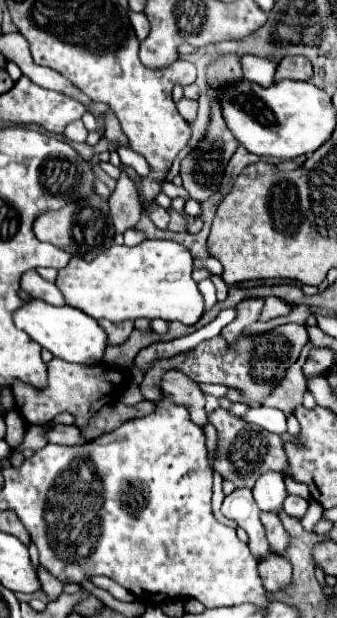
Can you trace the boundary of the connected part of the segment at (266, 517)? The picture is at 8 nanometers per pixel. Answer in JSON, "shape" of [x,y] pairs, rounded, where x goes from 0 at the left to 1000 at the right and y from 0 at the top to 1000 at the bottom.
{"shape":[[[774,828],[774,848],[786,851],[786,861],[792,861],[792,874],[798,874],[798,883],[804,890],[828,893],[828,896],[846,896],[846,883],[852,883],[852,864],[846,864],[846,854],[840,848],[828,845],[828,835],[822,832],[804,832],[804,828]]]}

